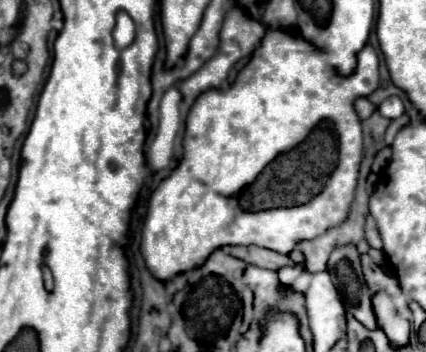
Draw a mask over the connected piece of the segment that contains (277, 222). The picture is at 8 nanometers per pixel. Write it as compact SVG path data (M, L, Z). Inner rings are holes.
M268 28L258 48L252 52L248 64L238 72L236 80L228 88L210 88L202 92L194 106L188 112L186 134L184 134L184 158L172 170L168 178L160 182L160 186L150 196L148 216L142 228L142 256L150 272L160 280L170 280L178 272L186 272L206 262L206 258L222 246L260 246L270 248L278 254L290 254L294 246L302 240L312 240L326 232L326 228L334 228L334 224L342 224L346 220L346 212L350 212L350 204L354 202L354 192L358 184L358 172L362 162L362 122L354 110L354 102L358 98L370 96L378 88L378 56L370 44L358 52L358 68L350 76L338 76L334 72L332 60L328 52L318 52L314 44L302 40L296 28ZM320 122L334 122L340 134L340 162L332 172L326 188L312 198L308 204L294 208L272 208L262 212L244 212L240 210L236 196L240 190L254 182L254 178L264 170L268 162L272 162L280 152L286 152L300 144L310 130Z

